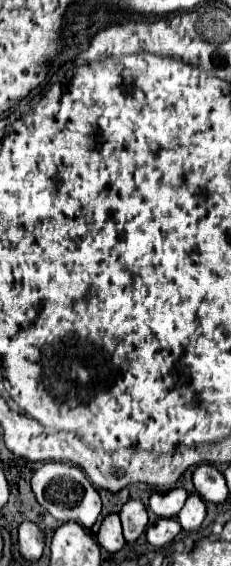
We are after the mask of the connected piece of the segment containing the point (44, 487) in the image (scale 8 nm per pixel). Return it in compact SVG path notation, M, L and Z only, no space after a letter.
M44 463L40 469L34 471L30 483L36 501L58 521L76 521L90 529L102 511L98 491L92 487L88 477L78 467L72 467L68 463Z

